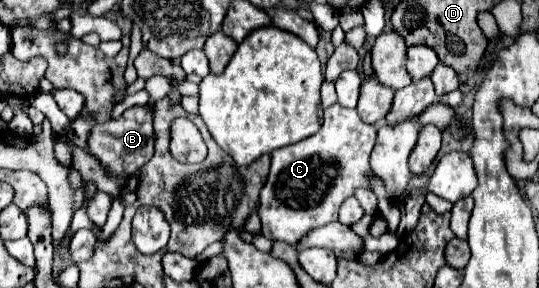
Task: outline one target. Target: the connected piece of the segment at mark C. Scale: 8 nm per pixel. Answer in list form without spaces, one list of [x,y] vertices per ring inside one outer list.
[[[333,104],[325,110],[325,122],[317,134],[275,150],[259,204],[263,236],[297,244],[313,228],[335,222],[345,198],[353,196],[357,188],[371,188],[367,174],[373,172],[369,156],[375,146],[375,136],[377,128],[365,124],[357,110]]]

